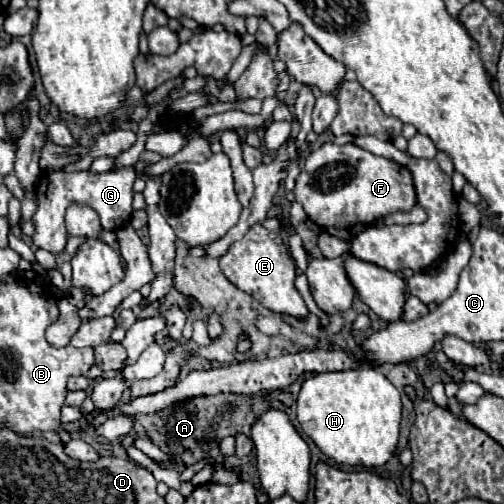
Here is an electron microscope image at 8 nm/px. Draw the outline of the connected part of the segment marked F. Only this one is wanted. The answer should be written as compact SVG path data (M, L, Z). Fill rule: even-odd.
M323 144L311 152L295 184L295 198L309 220L331 236L353 240L361 230L393 212L409 212L417 204L411 172L387 158L375 156L355 144Z

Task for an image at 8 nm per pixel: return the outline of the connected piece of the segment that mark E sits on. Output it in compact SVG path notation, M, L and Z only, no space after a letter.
M255 224L241 240L237 240L237 244L233 244L233 248L229 248L225 256L221 256L219 266L231 284L251 294L267 310L287 314L295 320L307 320L309 310L299 290L295 288L295 262L289 254L289 248L283 238L269 232L261 224Z

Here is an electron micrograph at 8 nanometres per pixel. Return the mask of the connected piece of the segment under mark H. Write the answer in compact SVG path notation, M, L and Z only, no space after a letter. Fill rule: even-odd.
M361 366L307 378L297 400L297 420L317 448L337 464L377 468L397 450L401 408L399 390L377 368Z

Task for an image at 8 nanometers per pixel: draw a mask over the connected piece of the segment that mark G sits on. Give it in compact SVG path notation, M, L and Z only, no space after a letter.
M119 166L119 168L107 170L107 172L93 172L91 168L87 168L87 170L75 170L75 172L45 174L35 188L37 212L31 218L31 222L35 226L33 244L37 248L45 248L53 254L61 254L65 250L65 244L69 238L67 228L65 228L65 212L75 202L81 202L81 204L87 204L89 208L93 208L99 214L101 226L105 230L115 230L121 224L127 224L133 214L131 200L133 200L135 178L137 178L135 166Z

